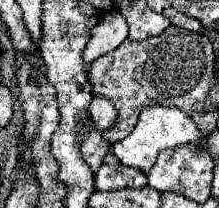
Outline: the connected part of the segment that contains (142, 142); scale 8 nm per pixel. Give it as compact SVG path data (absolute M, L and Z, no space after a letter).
M153 105L153 107L143 107L139 121L135 125L135 129L121 141L117 141L115 145L111 145L113 153L119 157L119 161L123 165L129 167L137 167L143 173L149 173L151 167L157 161L157 155L161 149L175 149L181 145L189 145L189 143L199 143L203 137L203 133L197 129L195 121L183 113L177 107L163 107L163 105Z

